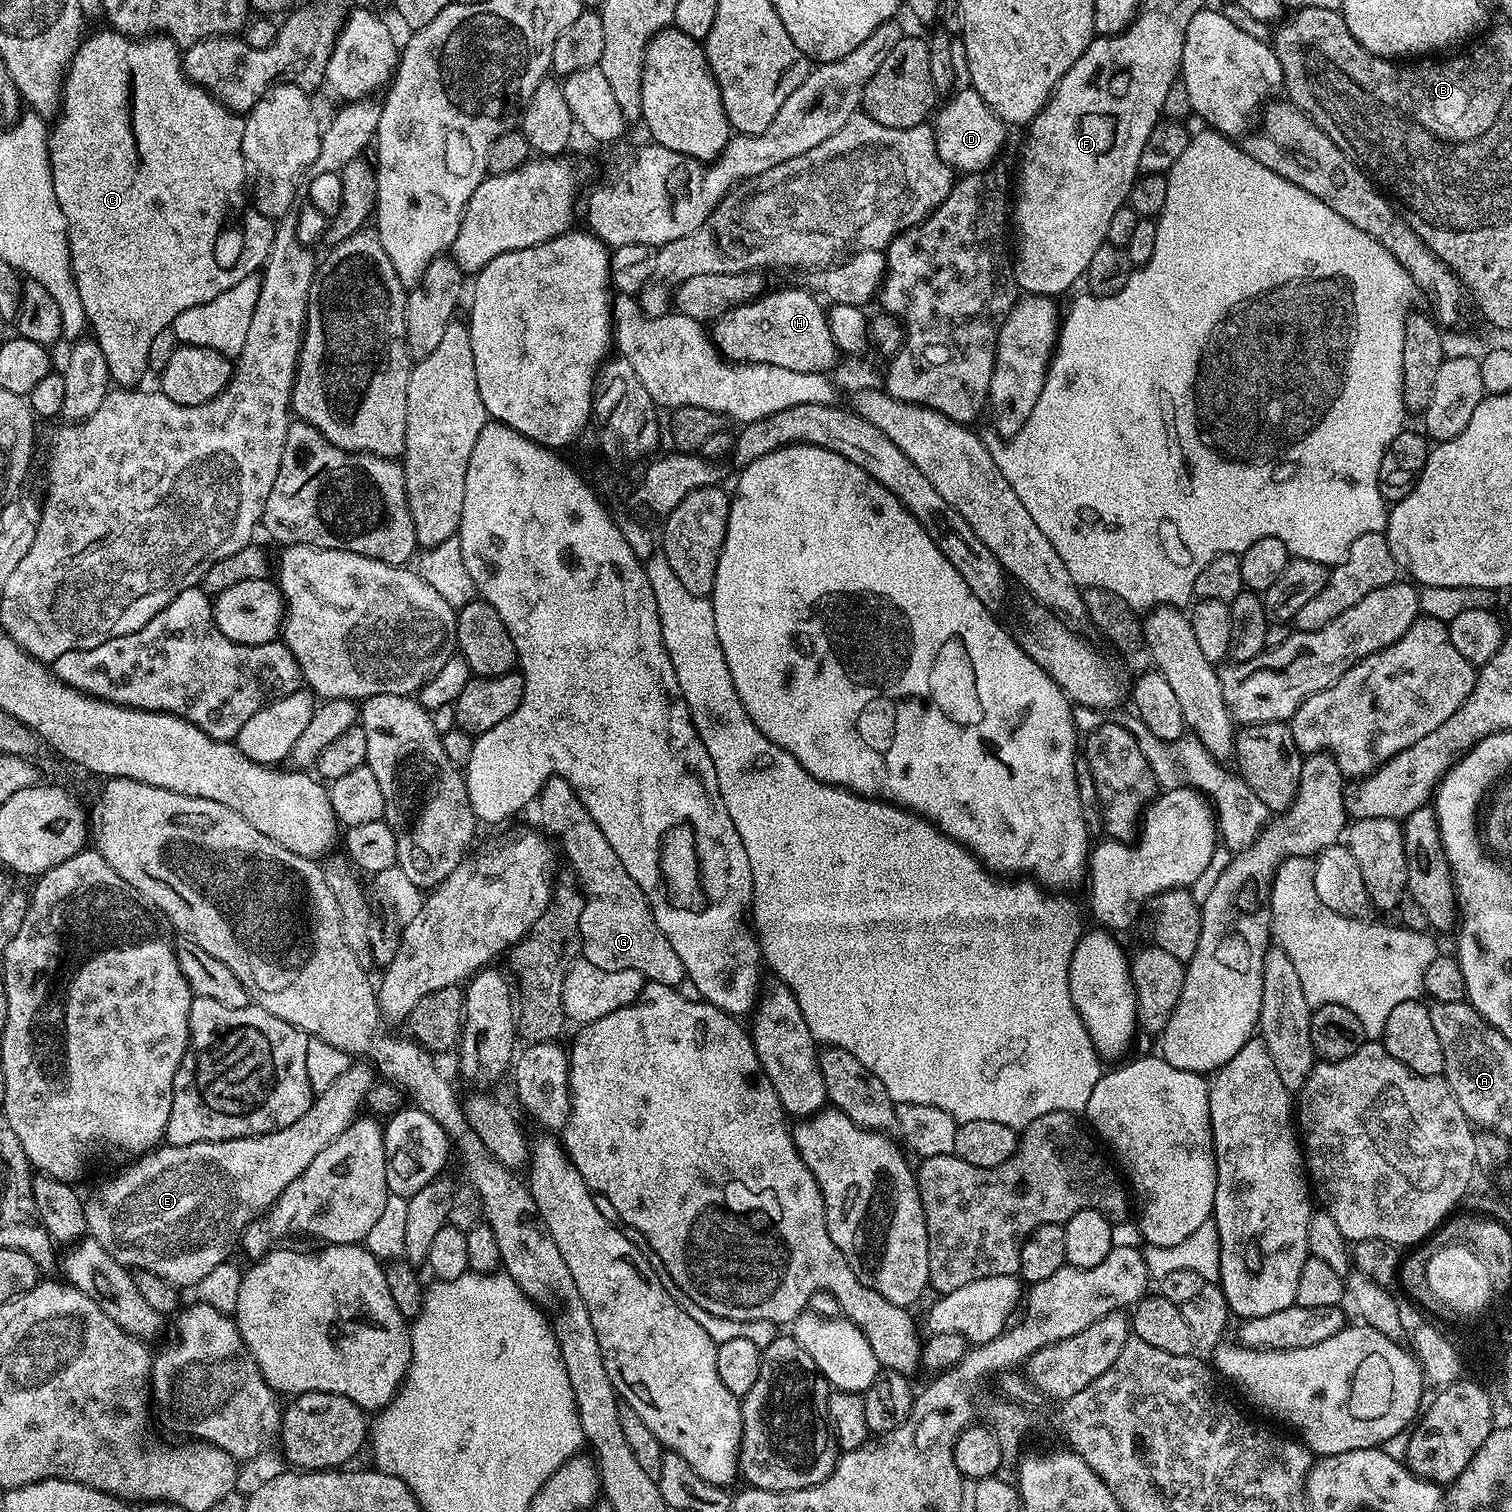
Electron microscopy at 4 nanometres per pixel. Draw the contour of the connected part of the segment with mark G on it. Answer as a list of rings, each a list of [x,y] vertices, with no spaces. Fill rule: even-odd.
[[[552,776],[545,781],[539,796],[534,801],[534,808],[540,811],[541,826],[539,825],[539,827],[549,837],[555,838],[558,844],[558,839],[560,839],[560,844],[564,847],[564,852],[568,855],[568,860],[572,863],[577,878],[580,879],[581,886],[579,885],[579,887],[586,897],[584,909],[580,915],[580,943],[583,959],[607,972],[634,970],[638,974],[642,974],[645,981],[653,984],[665,984],[671,988],[680,986],[680,983],[683,985],[686,977],[682,958],[678,958],[678,954],[674,954],[674,946],[670,946],[670,942],[666,942],[666,938],[658,930],[652,917],[652,910],[648,907],[648,897],[634,882],[634,878],[630,878],[630,874],[622,866],[618,854],[614,854],[610,842],[606,842],[602,830],[598,830],[594,818],[590,818],[586,806],[582,806],[578,794],[574,794],[570,782],[566,782],[561,776]]]

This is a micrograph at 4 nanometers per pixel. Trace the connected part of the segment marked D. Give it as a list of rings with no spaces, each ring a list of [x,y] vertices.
[[[973,87],[953,91],[947,99],[949,100],[945,102],[944,109],[935,113],[937,116],[934,129],[938,158],[960,174],[983,172],[1004,148],[1006,125]]]

